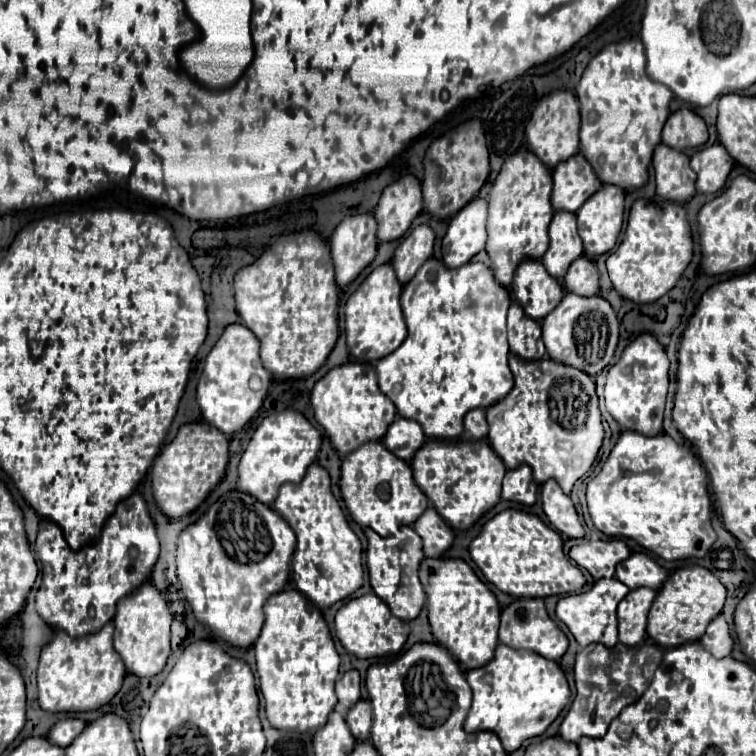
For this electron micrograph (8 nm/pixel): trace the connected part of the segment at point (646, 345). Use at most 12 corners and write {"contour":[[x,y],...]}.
{"contour":[[636,337],[612,365],[606,409],[624,431],[662,433],[664,347]]}

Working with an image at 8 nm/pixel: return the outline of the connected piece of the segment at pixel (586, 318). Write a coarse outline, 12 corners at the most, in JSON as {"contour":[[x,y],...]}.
{"contour":[[566,293],[542,321],[548,357],[598,375],[620,321],[602,297]]}

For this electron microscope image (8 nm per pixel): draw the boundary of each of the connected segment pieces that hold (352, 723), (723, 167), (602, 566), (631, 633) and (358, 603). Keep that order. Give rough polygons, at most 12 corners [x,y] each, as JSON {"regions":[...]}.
{"regions":[[[358,701],[346,723],[358,741],[370,739],[372,707]],[[722,145],[692,155],[700,193],[726,185],[734,159]],[[592,539],[568,555],[594,579],[630,557],[620,539]],[[640,587],[618,603],[618,641],[646,641],[656,591]],[[368,593],[340,607],[336,637],[358,659],[394,655],[408,623]]]}

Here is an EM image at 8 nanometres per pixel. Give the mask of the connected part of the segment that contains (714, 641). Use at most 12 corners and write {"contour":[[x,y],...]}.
{"contour":[[718,615],[700,639],[716,659],[734,649],[728,623]]}

